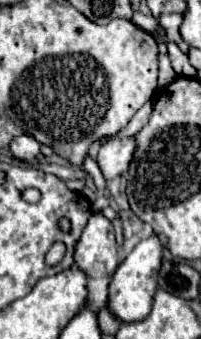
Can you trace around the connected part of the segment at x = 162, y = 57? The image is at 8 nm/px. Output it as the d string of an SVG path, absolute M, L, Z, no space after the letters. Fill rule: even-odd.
M159 53L159 75L158 75L158 88L164 88L166 84L170 84L174 80L174 70L170 66L170 60L166 54Z

